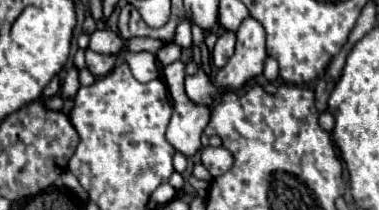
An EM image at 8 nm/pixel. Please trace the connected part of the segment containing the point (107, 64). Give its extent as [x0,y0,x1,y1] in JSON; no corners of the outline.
[86,51,116,75]

